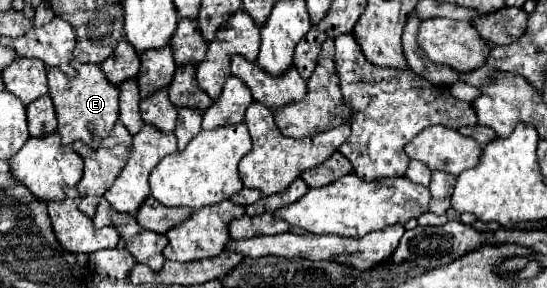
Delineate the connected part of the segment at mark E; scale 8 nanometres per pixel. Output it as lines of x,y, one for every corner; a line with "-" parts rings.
77,63
77,77
73,79
69,79
57,69
49,69
47,79
49,79
49,97
53,99
59,119
57,133
61,135
61,141
65,145
83,141
91,149
95,149
99,141
111,133
113,125
119,119
119,89
109,85
99,65
91,65
91,63

